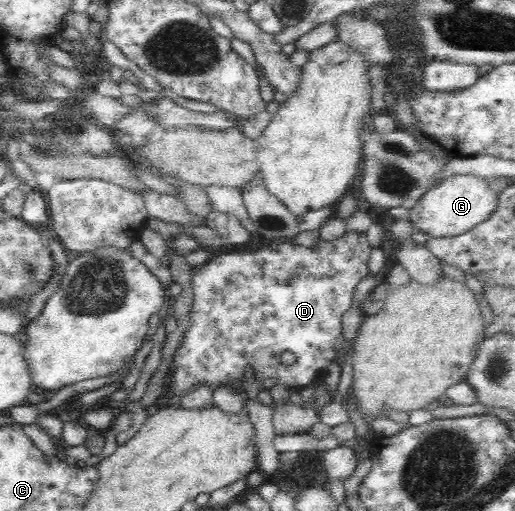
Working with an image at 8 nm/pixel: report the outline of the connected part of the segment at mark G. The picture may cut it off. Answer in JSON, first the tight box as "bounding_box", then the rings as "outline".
{"bounding_box":[409,174,497,238],"outline":[[[470,174],[450,176],[427,191],[414,207],[409,209],[410,227],[428,238],[462,235],[482,223],[496,209],[497,195],[486,180]]]}

